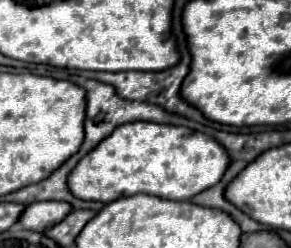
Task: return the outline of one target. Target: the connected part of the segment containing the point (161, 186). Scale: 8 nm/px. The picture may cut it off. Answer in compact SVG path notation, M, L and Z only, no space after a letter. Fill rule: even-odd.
M128 122L80 160L68 176L68 188L80 200L102 204L140 192L166 200L190 200L204 188L218 184L228 164L228 152L202 132L170 124Z

